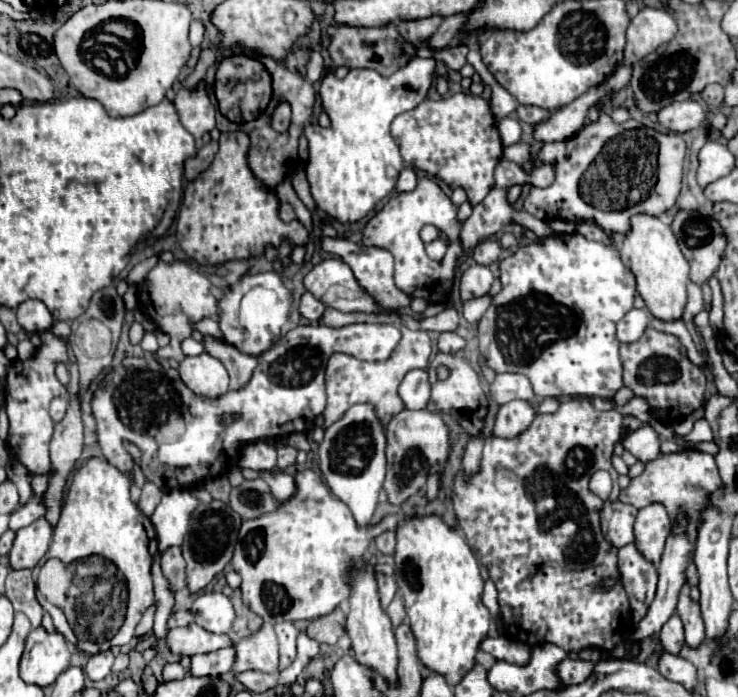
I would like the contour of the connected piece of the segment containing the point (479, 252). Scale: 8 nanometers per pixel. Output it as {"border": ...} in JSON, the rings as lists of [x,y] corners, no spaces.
{"border":[[[487,239],[487,241],[481,241],[475,251],[473,251],[473,259],[479,263],[479,265],[491,265],[499,259],[499,253],[501,253],[501,247],[495,239]]]}

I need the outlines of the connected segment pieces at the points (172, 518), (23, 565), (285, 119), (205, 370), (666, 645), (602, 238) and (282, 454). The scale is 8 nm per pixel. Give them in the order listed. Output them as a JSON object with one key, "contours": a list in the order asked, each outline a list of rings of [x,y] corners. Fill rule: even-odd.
{"contours":[[[[193,489],[169,491],[163,493],[161,503],[151,515],[151,523],[157,531],[159,551],[165,551],[171,545],[181,545],[185,533],[189,531],[189,517],[197,509],[199,499],[193,495]]],[[[45,517],[19,529],[15,535],[11,553],[9,553],[11,567],[13,569],[33,569],[47,553],[51,537],[53,537],[53,529],[45,521]]],[[[281,101],[281,103],[275,107],[273,115],[271,115],[271,125],[273,125],[273,129],[277,129],[277,131],[287,131],[287,129],[289,129],[289,121],[291,121],[291,107],[289,107],[289,103]]],[[[209,353],[185,357],[179,365],[179,375],[193,393],[203,397],[221,397],[229,391],[229,375],[223,363]]],[[[673,615],[663,629],[659,631],[659,641],[663,645],[663,651],[677,655],[681,651],[681,647],[685,645],[685,635],[683,635],[683,623],[679,619],[679,615]]],[[[577,223],[577,233],[581,233],[583,237],[587,237],[589,241],[599,241],[599,243],[609,243],[611,235],[607,235],[603,229],[599,229],[595,223]]],[[[285,445],[285,447],[277,449],[277,453],[279,453],[279,459],[277,459],[277,467],[279,469],[285,469],[289,465],[295,465],[295,457],[297,457],[297,449],[295,447]]]]}

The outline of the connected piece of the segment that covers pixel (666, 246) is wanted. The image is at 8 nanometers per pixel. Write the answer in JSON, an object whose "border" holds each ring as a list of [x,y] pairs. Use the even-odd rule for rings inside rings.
{"border":[[[635,215],[631,219],[631,231],[625,235],[625,241],[619,249],[621,261],[635,275],[637,293],[643,297],[649,313],[659,321],[677,321],[685,309],[687,301],[687,283],[689,283],[689,263],[685,261],[677,239],[669,225],[659,217]]]}

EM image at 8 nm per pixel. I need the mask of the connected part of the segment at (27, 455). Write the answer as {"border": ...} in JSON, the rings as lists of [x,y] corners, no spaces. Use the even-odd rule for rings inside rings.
{"border":[[[51,331],[41,333],[41,347],[33,359],[15,361],[5,383],[5,411],[9,417],[7,445],[15,459],[27,467],[31,475],[49,471],[49,441],[53,435],[53,421],[49,417],[49,403],[53,397],[65,395],[67,389],[55,377],[55,365],[67,361],[67,345]]]}

